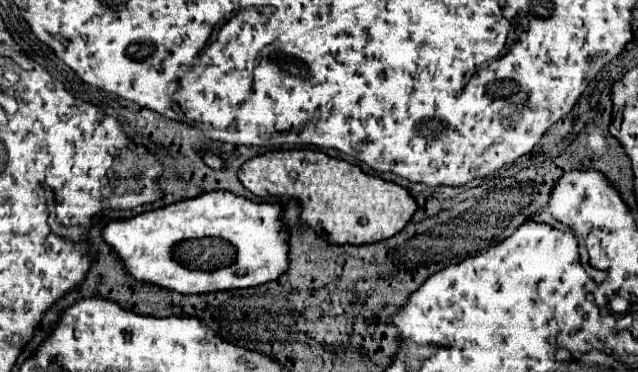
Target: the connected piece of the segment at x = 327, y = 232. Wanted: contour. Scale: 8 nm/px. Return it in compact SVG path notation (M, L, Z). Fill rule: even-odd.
M275 150L255 156L239 170L241 184L259 198L289 196L301 206L299 218L331 244L367 244L385 240L409 222L417 210L411 194L377 176L367 176L357 164L331 158L319 150Z

